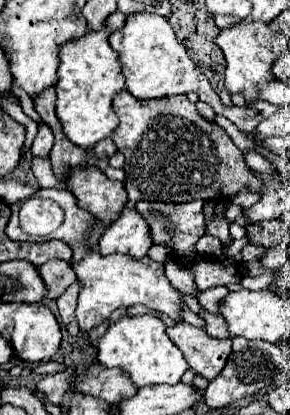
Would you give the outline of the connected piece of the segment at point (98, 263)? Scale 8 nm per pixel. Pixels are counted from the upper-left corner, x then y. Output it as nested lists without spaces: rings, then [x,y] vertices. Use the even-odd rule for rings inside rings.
[[[91,250],[81,262],[71,262],[71,268],[77,274],[77,282],[81,284],[79,290],[79,304],[77,304],[77,322],[83,332],[93,330],[103,320],[111,316],[117,308],[129,308],[135,304],[145,304],[149,310],[155,310],[159,314],[167,314],[181,322],[179,310],[185,306],[179,298],[177,290],[171,286],[171,282],[165,276],[163,264],[153,262],[149,256],[143,256],[139,260],[127,256],[127,254],[111,254],[101,256],[97,250]]]

